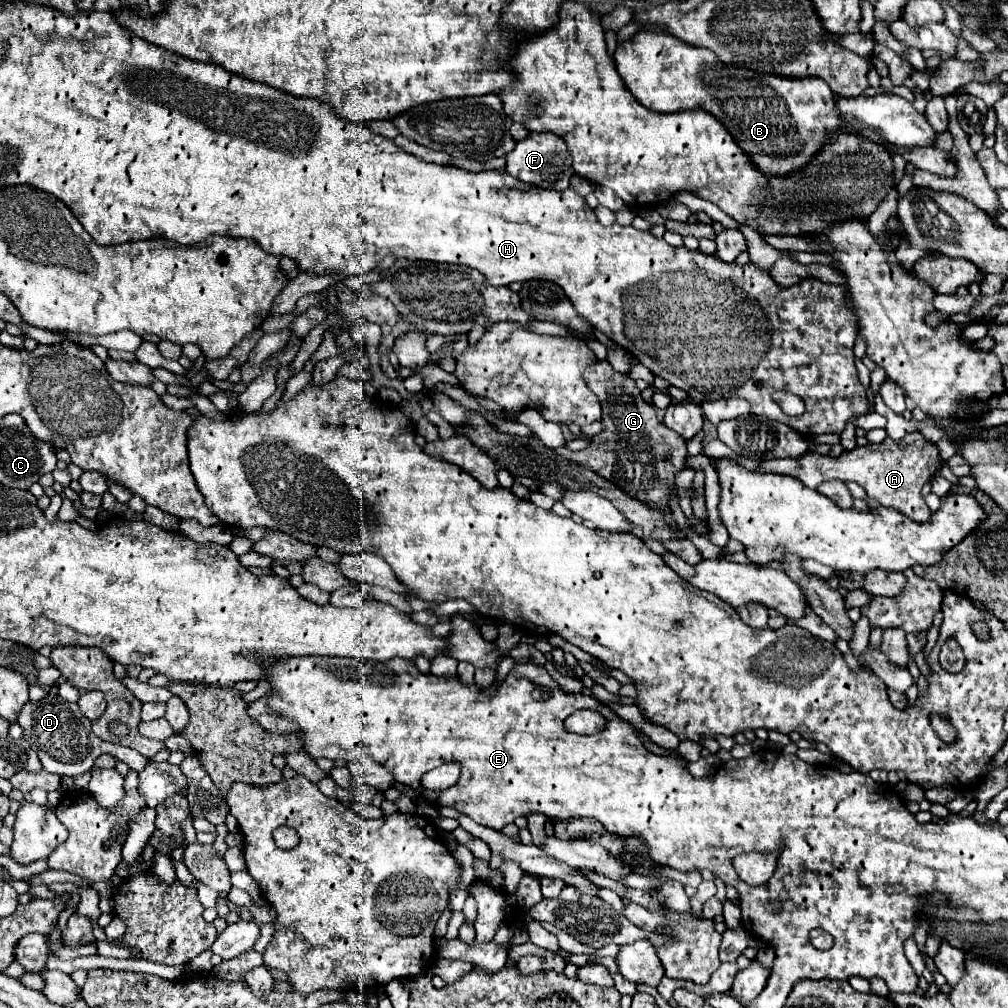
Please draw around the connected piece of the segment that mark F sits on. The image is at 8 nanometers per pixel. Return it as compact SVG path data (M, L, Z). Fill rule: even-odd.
M530 132L526 140L516 142L516 148L506 156L506 172L512 174L514 178L536 184L536 186L546 186L554 190L566 190L570 186L570 178L574 176L572 170L572 156L560 136L554 136L550 132Z

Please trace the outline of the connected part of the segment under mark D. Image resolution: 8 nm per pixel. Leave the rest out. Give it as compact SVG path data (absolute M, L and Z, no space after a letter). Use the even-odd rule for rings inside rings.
M46 696L36 704L28 702L18 716L18 724L24 728L24 740L38 754L44 770L58 776L78 776L92 770L94 760L100 754L112 754L136 772L142 772L142 768L146 768L146 764L150 762L146 756L142 756L132 748L110 744L94 736L90 720L82 716L82 712L78 710L78 704L70 704L60 696Z

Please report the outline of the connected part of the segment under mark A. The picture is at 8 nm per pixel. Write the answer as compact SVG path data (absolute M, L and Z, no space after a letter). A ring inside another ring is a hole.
M914 432L908 434L902 440L886 438L880 444L868 444L868 446L856 446L850 452L842 452L840 456L822 456L818 452L806 452L800 460L784 458L784 460L764 460L760 470L762 472L776 472L776 474L788 474L798 480L802 480L808 488L816 490L822 482L828 480L842 480L842 482L856 482L860 484L868 496L876 498L882 506L894 508L908 516L914 522L926 522L930 520L930 508L920 498L920 490L926 482L934 478L934 474L942 466L942 456L936 446L936 442L928 440L924 434Z

